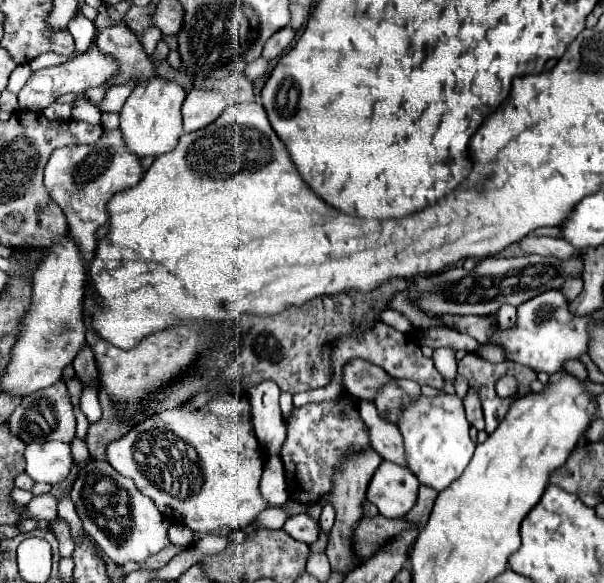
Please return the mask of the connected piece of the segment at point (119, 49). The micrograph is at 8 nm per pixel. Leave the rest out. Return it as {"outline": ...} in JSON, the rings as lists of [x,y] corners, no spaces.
{"outline":[[[123,23],[103,29],[95,43],[97,47],[101,47],[101,51],[105,51],[105,55],[113,55],[113,59],[121,63],[121,75],[117,75],[113,83],[109,83],[111,87],[127,83],[131,77],[145,81],[155,75],[153,63],[147,59],[137,35],[131,33],[131,29]]]}

